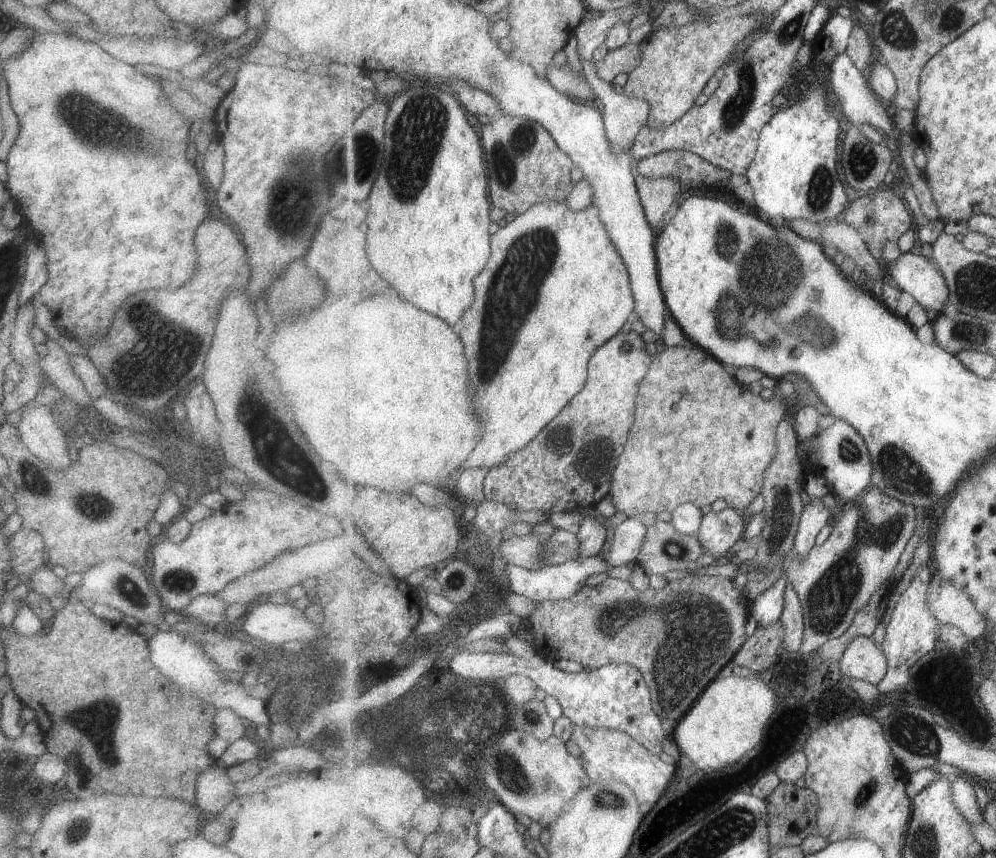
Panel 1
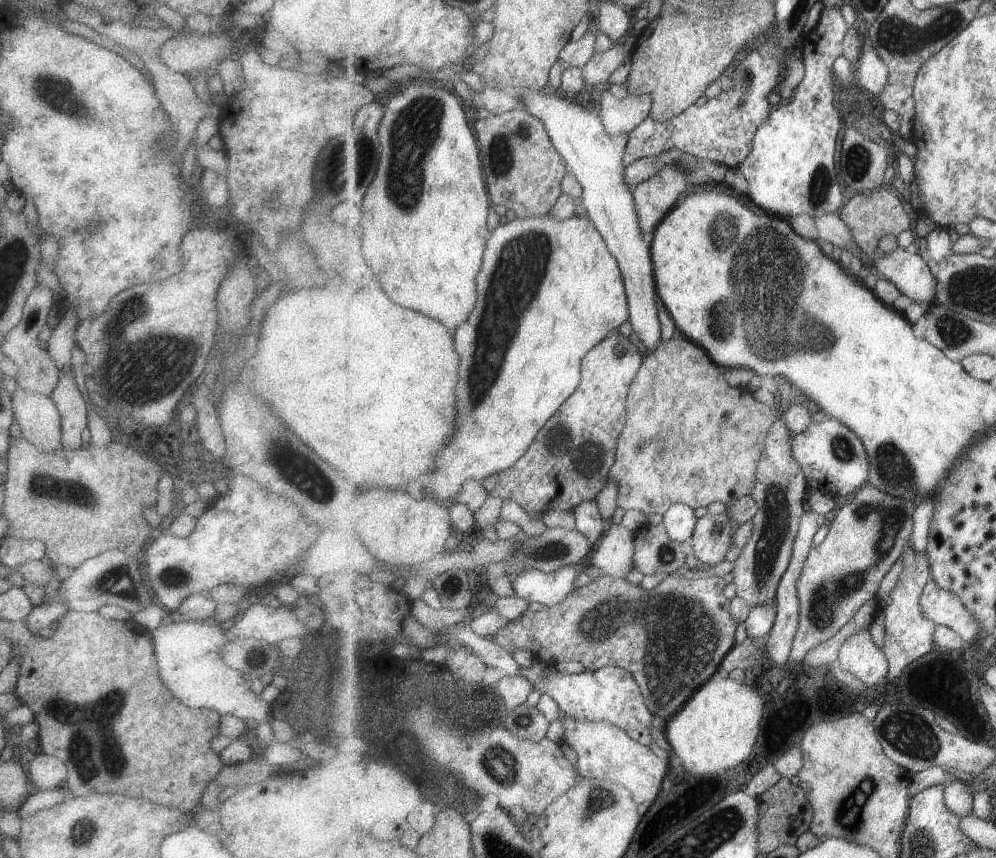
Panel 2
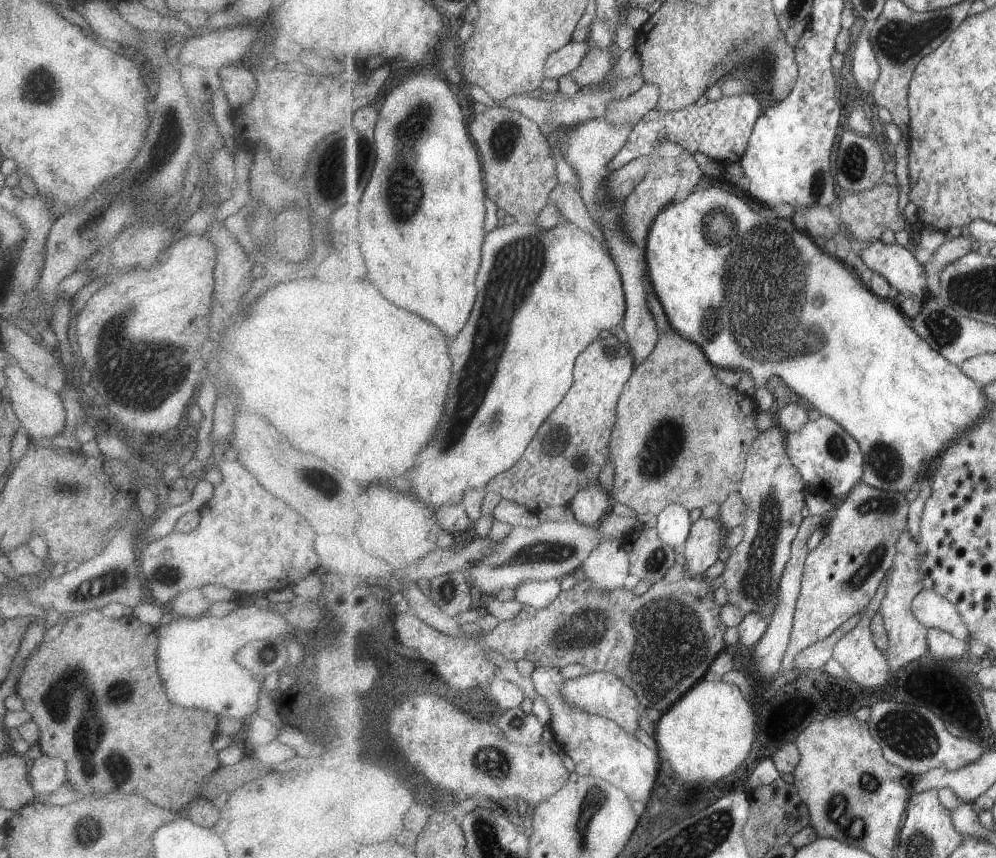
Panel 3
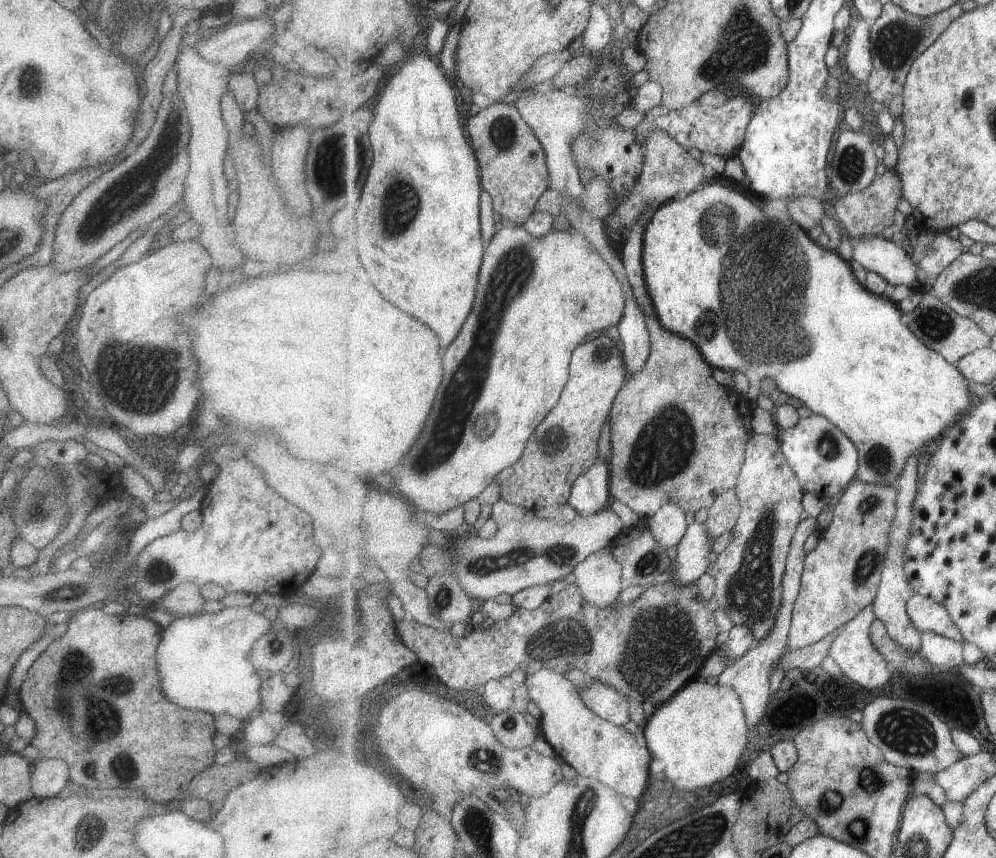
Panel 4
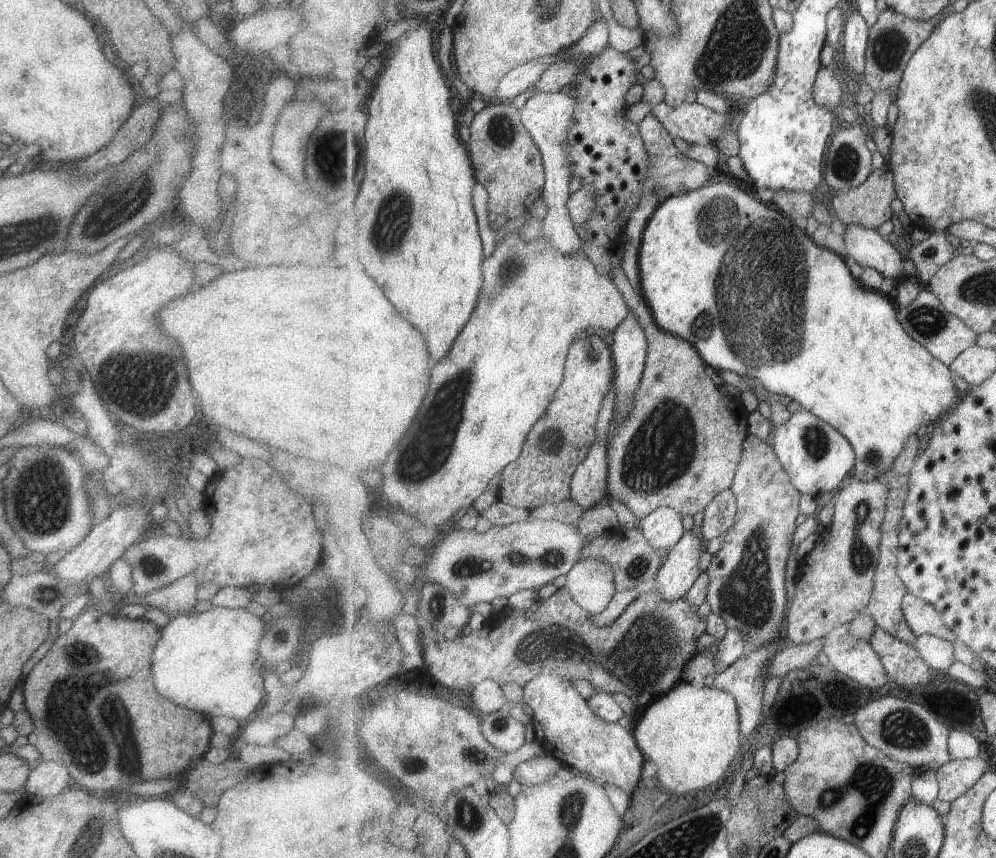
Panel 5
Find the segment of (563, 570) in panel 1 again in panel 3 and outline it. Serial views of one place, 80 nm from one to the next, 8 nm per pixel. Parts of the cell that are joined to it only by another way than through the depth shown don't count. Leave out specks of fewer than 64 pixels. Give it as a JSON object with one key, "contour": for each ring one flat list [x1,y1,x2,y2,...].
{"contour":[[531,579,516,588,515,598,537,609,549,606,563,591,562,579]]}

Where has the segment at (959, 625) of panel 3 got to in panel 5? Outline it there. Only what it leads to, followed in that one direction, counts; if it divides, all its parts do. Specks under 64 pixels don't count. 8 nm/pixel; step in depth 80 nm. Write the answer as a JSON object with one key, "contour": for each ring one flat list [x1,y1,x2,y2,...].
{"contour":[[909,593,904,598,904,613,917,636,929,633,942,639,958,641,957,634,946,623,944,614,933,603]]}

